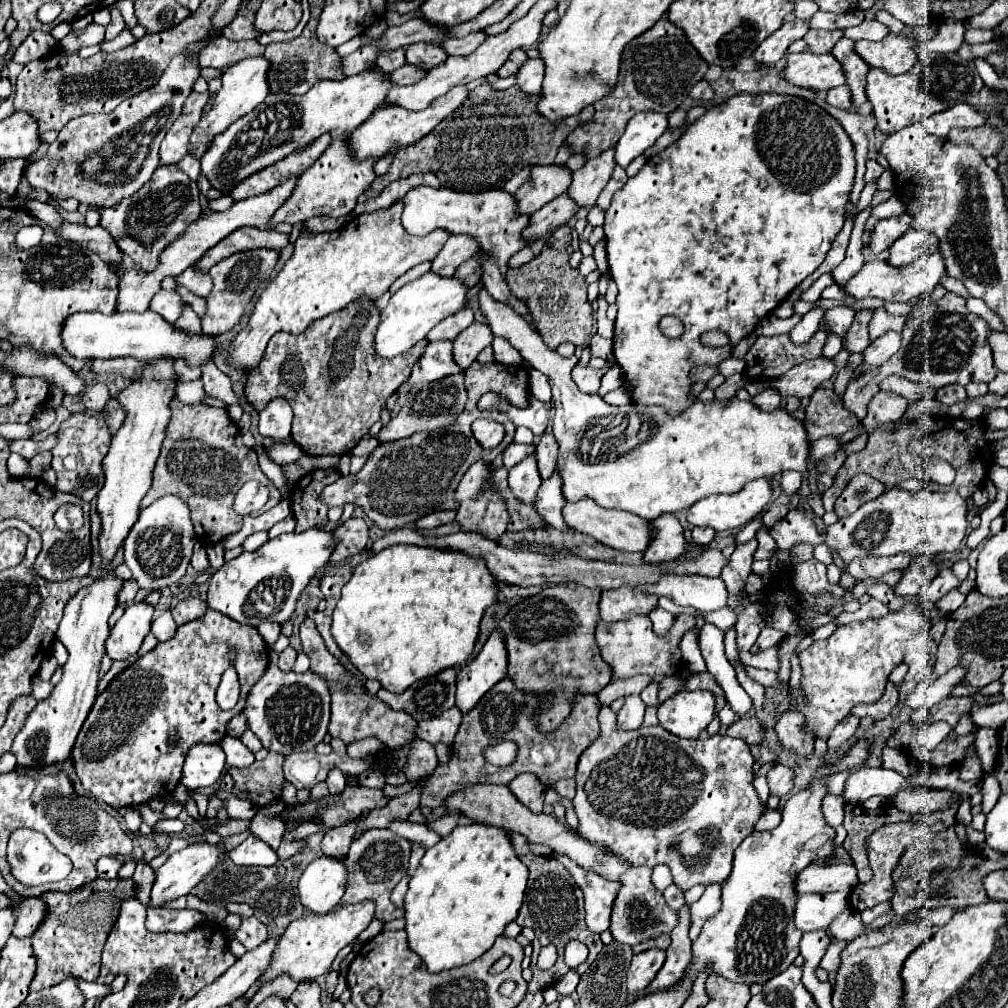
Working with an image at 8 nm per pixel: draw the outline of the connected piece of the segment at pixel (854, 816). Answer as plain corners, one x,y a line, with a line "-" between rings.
850,804
846,806
844,828
848,830
848,836
844,840
844,848
852,856
854,866
858,868
860,883
866,883
873,877
866,846
864,846
868,834
872,834
872,830
884,824
894,824
894,822
904,822
904,820
908,820
908,814
896,810
892,804
886,804
884,808
878,808
878,810
864,810
862,806
850,806

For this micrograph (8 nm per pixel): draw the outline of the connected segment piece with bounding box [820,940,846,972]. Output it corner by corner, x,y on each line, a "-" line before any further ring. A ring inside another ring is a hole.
830,940
830,946
828,946
828,950
826,950
820,966
824,970
828,970
828,972
836,972
840,968
840,952
842,952
844,946
846,946
846,942
834,942
834,940

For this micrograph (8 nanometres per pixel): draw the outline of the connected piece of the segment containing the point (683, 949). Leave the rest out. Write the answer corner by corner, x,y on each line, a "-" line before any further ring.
684,904
678,910
678,924
670,934
672,944
666,950
666,962
646,992
666,990
668,986
672,986
672,982
676,984
684,976
684,972
690,964
690,958
692,958
692,950
690,950
692,942
688,938
688,928
690,928
690,906

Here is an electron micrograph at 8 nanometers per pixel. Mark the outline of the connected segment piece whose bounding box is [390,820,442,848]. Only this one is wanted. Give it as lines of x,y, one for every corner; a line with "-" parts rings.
408,820
392,822
392,824
390,824
390,830
396,832
396,834
400,834
400,836
404,836
404,838
410,840
410,842
420,842
420,844
424,844
426,848
434,846
434,844
442,838
440,834
436,834
436,832
430,830
428,826
424,826
424,824
410,824

